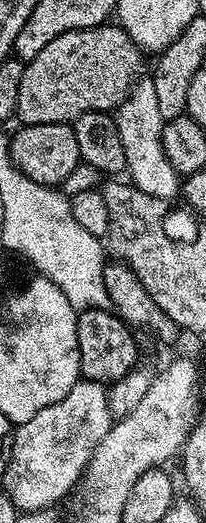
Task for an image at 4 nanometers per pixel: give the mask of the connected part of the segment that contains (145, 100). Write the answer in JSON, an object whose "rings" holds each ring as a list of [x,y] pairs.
{"rings":[[[143,76],[133,85],[129,96],[114,111],[116,129],[119,130],[120,142],[123,144],[124,160],[130,183],[144,193],[164,200],[171,200],[181,190],[181,178],[167,160],[162,146],[162,130],[165,119],[156,100],[156,91],[152,77]]]}

